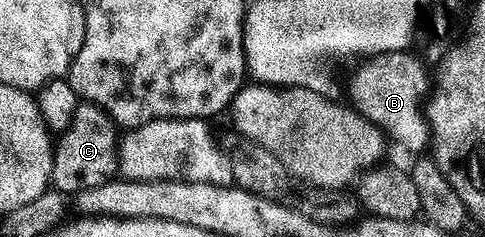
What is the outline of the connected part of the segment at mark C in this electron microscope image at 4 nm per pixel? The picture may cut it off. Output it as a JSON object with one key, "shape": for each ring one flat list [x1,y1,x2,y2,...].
{"shape":[[81,101,74,112,68,132,56,138,53,147,52,188,62,195,76,195,84,189,104,185,118,172,117,147,119,129,98,105]]}

